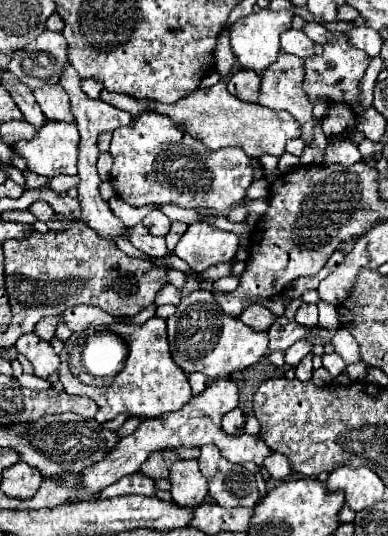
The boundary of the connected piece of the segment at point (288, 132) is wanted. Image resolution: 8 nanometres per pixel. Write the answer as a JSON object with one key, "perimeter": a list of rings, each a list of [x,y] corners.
{"perimeter":[[[220,80],[218,84],[214,84],[210,88],[196,88],[174,104],[162,104],[156,100],[138,100],[130,94],[108,92],[108,90],[102,90],[100,99],[104,100],[106,104],[112,104],[120,110],[130,112],[134,116],[132,124],[138,120],[138,116],[142,112],[148,112],[148,110],[158,112],[158,114],[168,116],[184,134],[190,134],[192,138],[200,140],[208,150],[236,146],[236,148],[242,148],[250,158],[260,158],[262,154],[282,156],[286,142],[290,138],[300,136],[298,122],[288,112],[274,112],[260,104],[242,102],[226,90],[224,80]]]}

